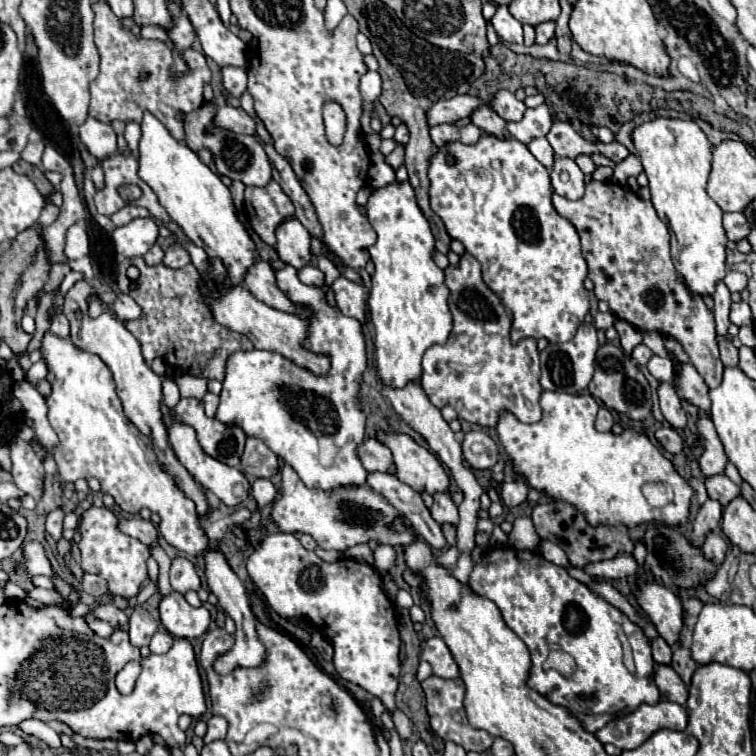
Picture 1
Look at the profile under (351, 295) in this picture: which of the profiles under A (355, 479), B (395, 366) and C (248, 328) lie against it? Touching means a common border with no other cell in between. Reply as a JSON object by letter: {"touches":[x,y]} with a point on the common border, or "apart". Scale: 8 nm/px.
{"A":{"touches":[348,315]},"B":{"touches":[368,295]},"C":"apart"}

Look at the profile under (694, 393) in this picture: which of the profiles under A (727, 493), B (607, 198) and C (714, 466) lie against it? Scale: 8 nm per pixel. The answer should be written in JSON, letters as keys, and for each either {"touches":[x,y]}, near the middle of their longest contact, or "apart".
{"A":"apart","B":{"touches":[699,374]},"C":{"touches":[705,414]}}

